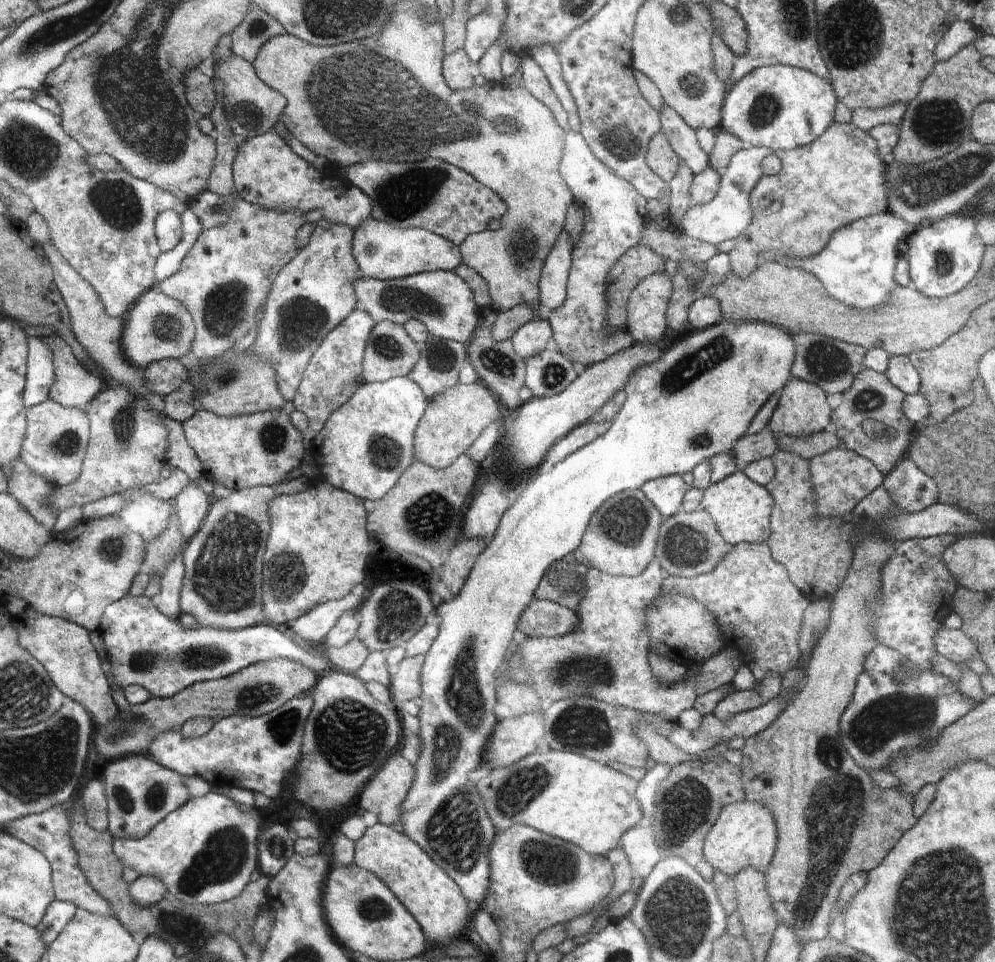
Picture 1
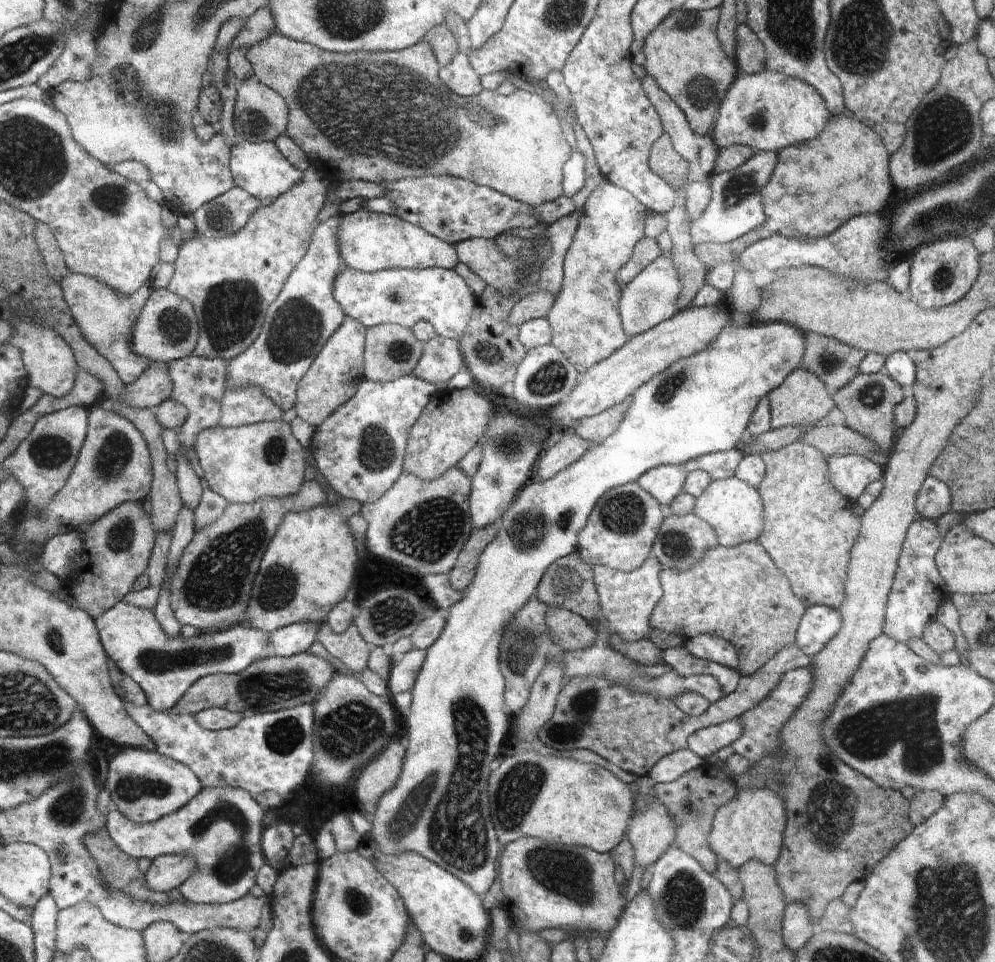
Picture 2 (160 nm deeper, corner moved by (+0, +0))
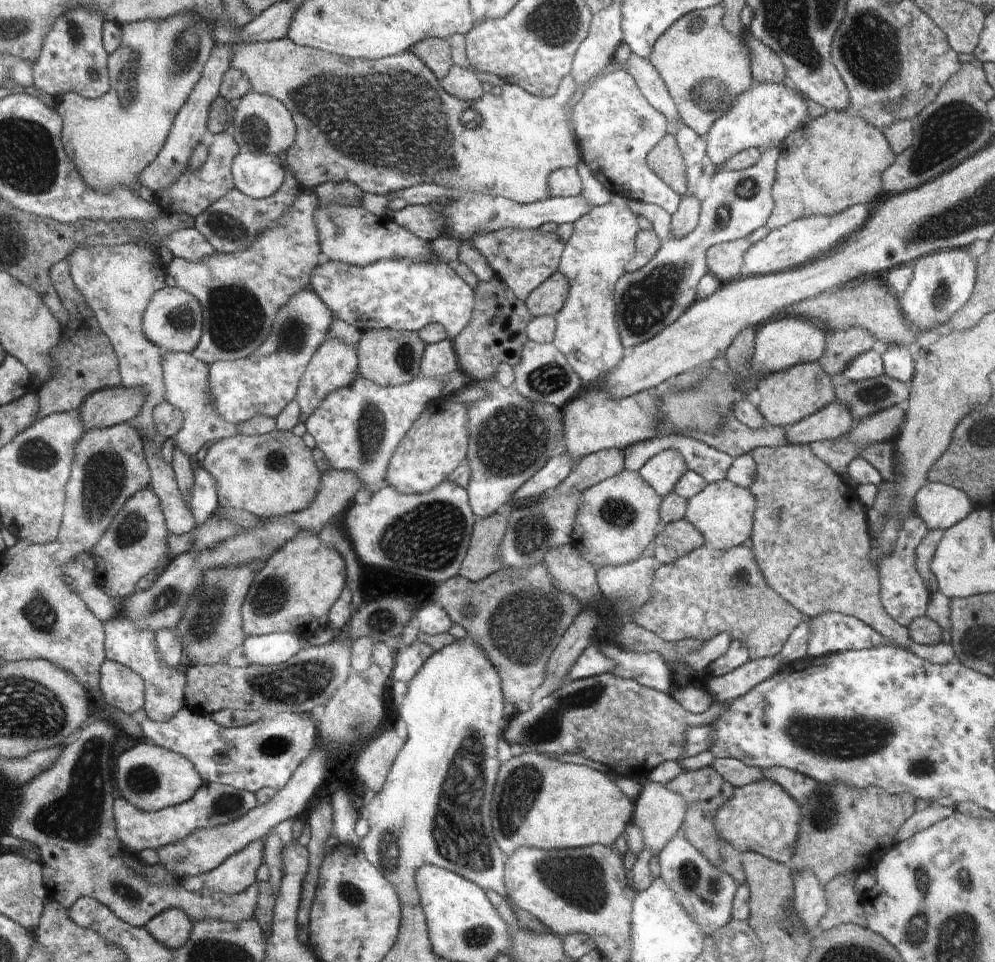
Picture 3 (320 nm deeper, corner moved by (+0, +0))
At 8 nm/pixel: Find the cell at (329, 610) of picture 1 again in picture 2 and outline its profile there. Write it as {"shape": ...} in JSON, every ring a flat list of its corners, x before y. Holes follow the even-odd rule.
{"shape":[[320,623,293,624,279,628,269,634,268,642,276,657,291,657,308,652,317,641]]}

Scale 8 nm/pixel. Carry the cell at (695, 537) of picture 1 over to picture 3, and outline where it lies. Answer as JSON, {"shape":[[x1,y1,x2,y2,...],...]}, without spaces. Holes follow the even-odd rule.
{"shape":[[681,519,670,524,662,525,654,540,654,558,658,565,668,565,676,562,678,558,686,556,686,554,693,552,696,548,704,545,704,536,698,528,694,527,692,522]]}

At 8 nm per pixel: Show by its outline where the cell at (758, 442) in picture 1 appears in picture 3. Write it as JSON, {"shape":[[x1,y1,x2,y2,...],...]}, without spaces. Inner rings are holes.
{"shape":[[834,399,820,411,792,423,784,432,789,444,808,445,814,441,838,438,856,424,848,405]]}

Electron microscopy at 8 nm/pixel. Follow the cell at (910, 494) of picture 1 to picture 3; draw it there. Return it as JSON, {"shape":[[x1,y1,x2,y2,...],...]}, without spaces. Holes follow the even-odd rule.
{"shape":[[927,481,914,495,914,512,930,530,946,530,975,509,972,499,959,488]]}

